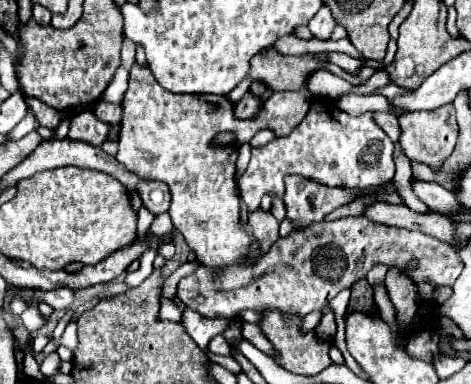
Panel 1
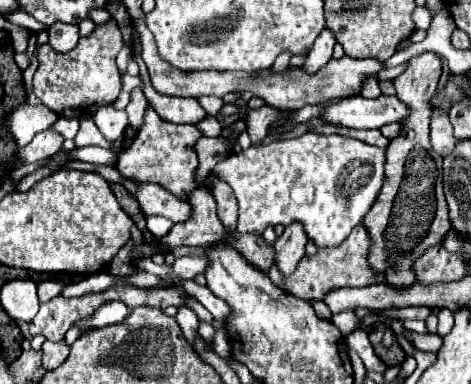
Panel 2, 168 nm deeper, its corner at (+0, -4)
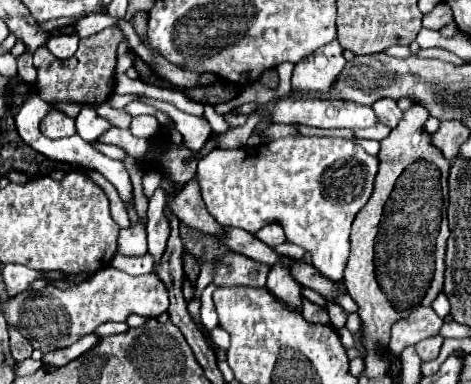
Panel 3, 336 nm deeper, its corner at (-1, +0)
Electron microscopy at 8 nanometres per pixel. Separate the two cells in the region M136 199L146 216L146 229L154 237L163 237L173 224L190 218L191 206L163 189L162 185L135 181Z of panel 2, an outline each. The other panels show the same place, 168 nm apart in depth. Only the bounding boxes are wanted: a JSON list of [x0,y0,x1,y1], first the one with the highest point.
[[135,181,191,224],[146,217,173,238]]

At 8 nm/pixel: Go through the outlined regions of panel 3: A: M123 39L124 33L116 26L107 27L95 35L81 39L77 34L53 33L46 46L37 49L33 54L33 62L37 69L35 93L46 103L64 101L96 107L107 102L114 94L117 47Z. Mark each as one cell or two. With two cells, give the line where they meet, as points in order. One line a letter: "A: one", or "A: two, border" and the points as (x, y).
A: two, border (80, 39), (77, 48), (68, 58), (57, 58), (46, 46)

